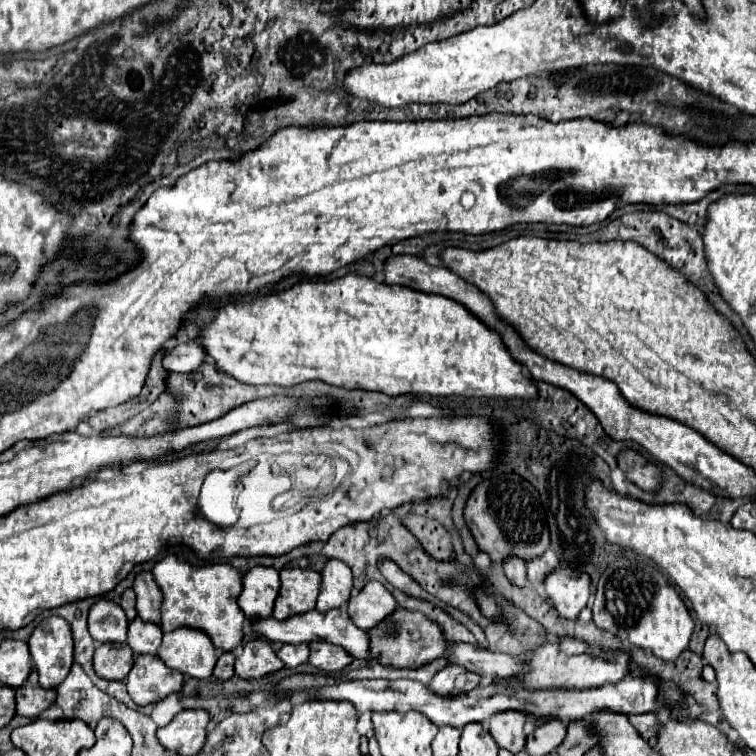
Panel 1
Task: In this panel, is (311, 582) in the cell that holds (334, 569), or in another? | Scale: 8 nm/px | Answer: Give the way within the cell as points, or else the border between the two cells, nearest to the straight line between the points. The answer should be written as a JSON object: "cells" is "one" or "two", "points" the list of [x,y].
{"cells":"two","points":[[316,609],[316,601],[319,597],[319,592],[322,584],[321,573]]}

